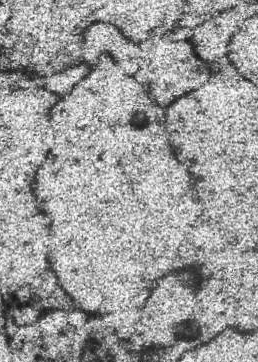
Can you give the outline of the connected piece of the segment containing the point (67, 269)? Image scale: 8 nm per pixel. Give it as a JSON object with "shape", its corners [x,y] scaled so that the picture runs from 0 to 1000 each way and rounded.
{"shape":[[[388,152],[357,196],[217,285],[194,345],[217,395],[155,461],[132,517],[163,583],[202,610],[194,738],[264,820],[326,859],[473,859],[543,804],[597,793],[659,749],[729,627],[783,588],[760,494],[674,445],[566,251],[512,213],[473,207],[419,152]]]}

